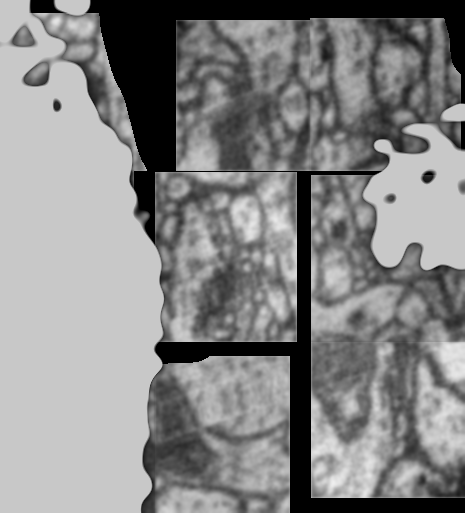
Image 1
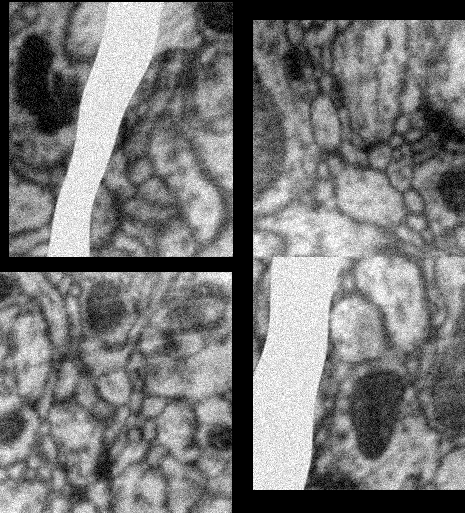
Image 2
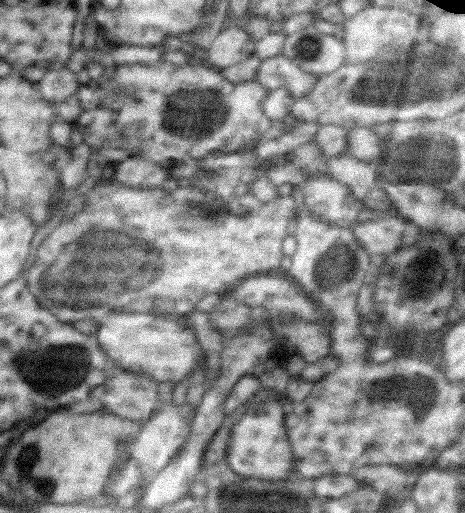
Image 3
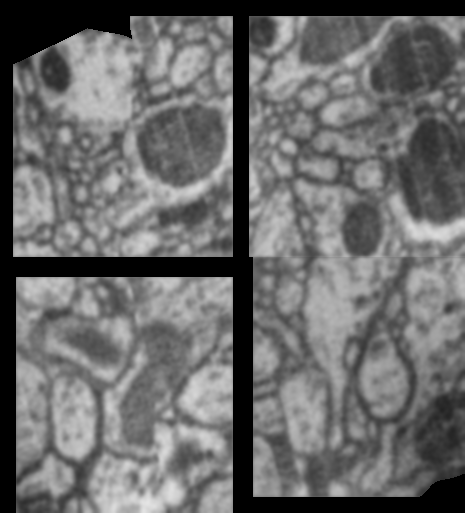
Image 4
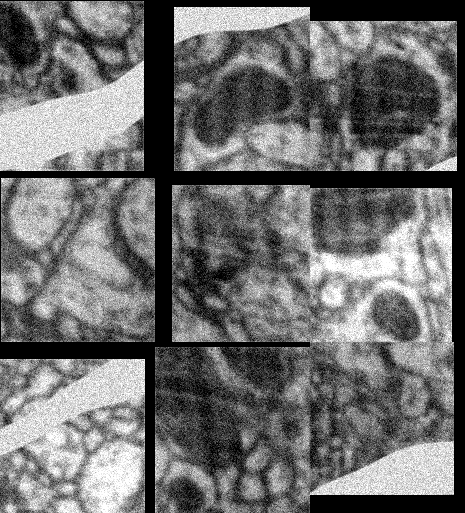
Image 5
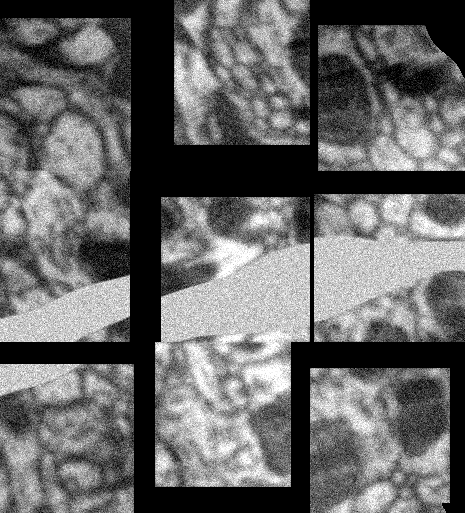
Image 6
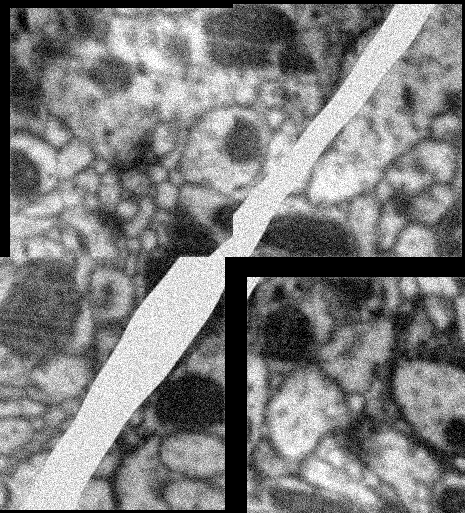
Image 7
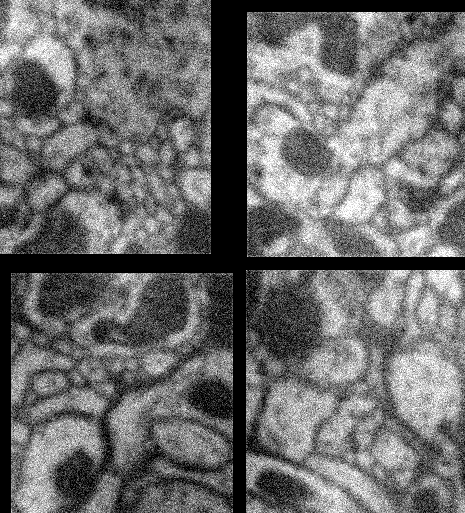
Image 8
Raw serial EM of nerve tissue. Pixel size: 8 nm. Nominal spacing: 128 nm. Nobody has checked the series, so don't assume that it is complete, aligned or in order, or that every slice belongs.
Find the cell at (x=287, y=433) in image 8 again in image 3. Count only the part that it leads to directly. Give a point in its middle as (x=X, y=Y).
(x=162, y=349)

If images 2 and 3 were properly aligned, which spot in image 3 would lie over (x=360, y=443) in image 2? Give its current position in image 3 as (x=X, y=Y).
(x=20, y=376)

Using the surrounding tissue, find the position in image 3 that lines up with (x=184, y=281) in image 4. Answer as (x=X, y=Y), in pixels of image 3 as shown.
(x=156, y=220)

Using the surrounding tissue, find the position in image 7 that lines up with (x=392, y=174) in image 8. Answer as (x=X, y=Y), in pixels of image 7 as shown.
(x=389, y=189)

